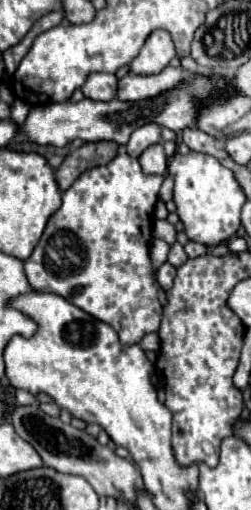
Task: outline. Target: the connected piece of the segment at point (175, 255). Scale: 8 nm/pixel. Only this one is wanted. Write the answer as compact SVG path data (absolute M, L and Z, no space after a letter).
M173 243L173 245L171 245L171 251L169 251L169 263L171 263L173 267L179 267L179 265L183 265L185 261L187 261L187 255L185 255L183 245L181 245L181 243Z

